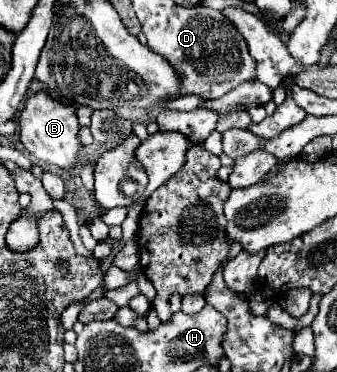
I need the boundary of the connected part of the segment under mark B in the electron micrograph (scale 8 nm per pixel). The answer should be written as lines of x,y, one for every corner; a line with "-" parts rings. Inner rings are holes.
47,92
31,94
23,108
19,110
19,138
29,154
33,154
37,160
55,164
63,170
71,170
77,162
77,152
81,148
81,142
77,138
79,122
75,116
73,104
63,104
55,98
51,98

